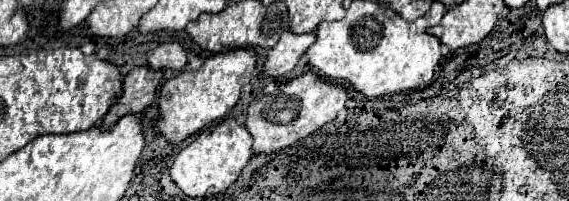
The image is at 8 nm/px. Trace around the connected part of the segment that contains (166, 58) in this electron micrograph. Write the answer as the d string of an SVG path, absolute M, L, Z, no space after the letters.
M167 42L147 54L147 64L151 70L163 70L163 68L183 70L187 64L187 56L177 42Z

